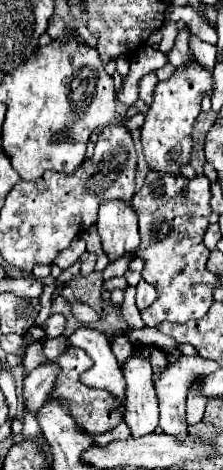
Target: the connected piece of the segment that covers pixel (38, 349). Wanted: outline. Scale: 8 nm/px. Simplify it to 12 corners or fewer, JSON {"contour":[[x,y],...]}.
{"contour":[[32,343],[24,357],[24,375],[28,375],[46,357],[42,343]]}

